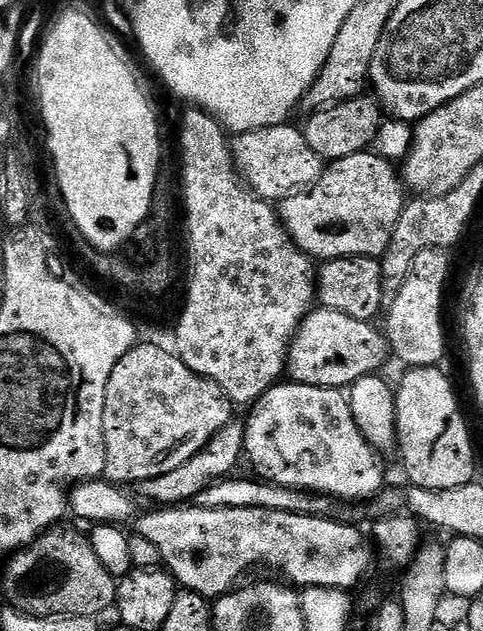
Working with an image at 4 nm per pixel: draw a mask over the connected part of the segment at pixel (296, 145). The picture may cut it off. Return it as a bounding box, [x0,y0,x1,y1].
[232,124,325,202]

